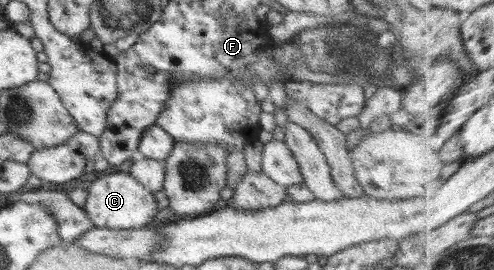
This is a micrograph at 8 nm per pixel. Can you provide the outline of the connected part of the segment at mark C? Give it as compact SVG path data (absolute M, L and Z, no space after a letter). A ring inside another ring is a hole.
M128 172L99 174L91 182L86 204L82 209L86 217L90 219L90 223L102 229L141 229L158 222L153 193Z

